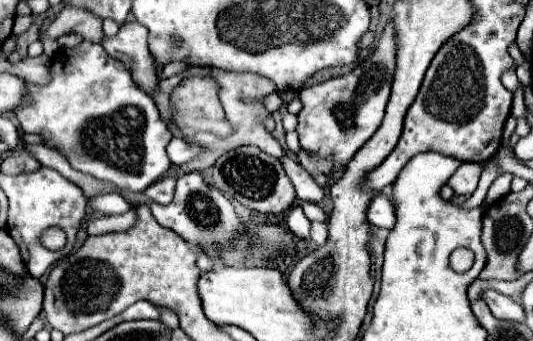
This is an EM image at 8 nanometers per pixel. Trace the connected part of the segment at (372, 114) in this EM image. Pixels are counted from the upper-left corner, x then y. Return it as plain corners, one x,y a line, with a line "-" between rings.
388,24
376,44
374,54
368,60
362,60
352,72
344,76
316,86
306,86
298,92
298,98
302,102
296,128
300,136
300,146
318,154
320,158
332,158
334,174
342,172
352,156
362,148
362,144
366,144
380,128
394,76
394,54
394,26

